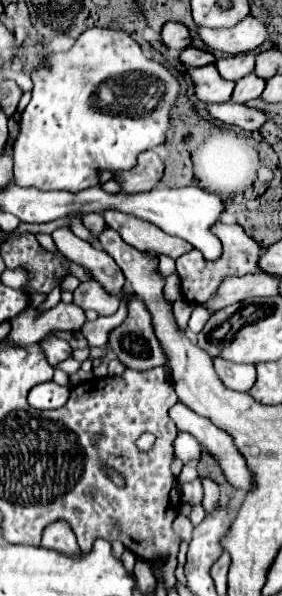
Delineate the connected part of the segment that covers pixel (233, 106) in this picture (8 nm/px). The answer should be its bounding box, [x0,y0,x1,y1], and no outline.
[206,103,266,131]

